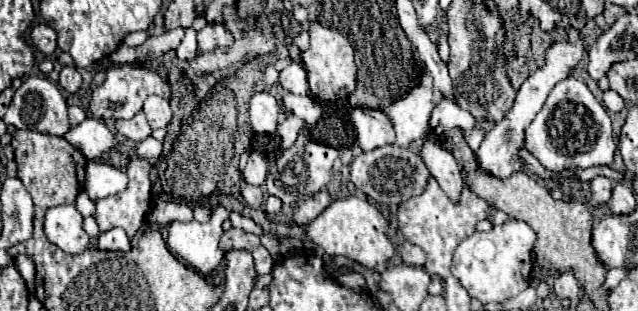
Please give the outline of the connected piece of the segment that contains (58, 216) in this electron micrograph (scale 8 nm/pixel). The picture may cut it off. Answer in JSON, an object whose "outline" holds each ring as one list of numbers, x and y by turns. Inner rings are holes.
{"outline":[[58,205,46,211,44,231,50,243,66,253,82,253,88,247,88,235,82,229,82,215,74,205]]}

